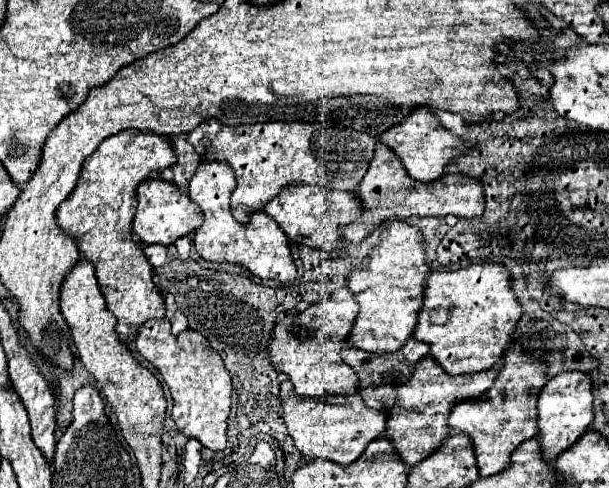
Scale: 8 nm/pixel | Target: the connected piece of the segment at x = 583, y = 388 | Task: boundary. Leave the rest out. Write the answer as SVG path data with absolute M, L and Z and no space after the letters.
M562 372L545 384L537 400L538 442L542 446L542 456L550 464L564 452L580 434L592 424L592 382L586 372Z

